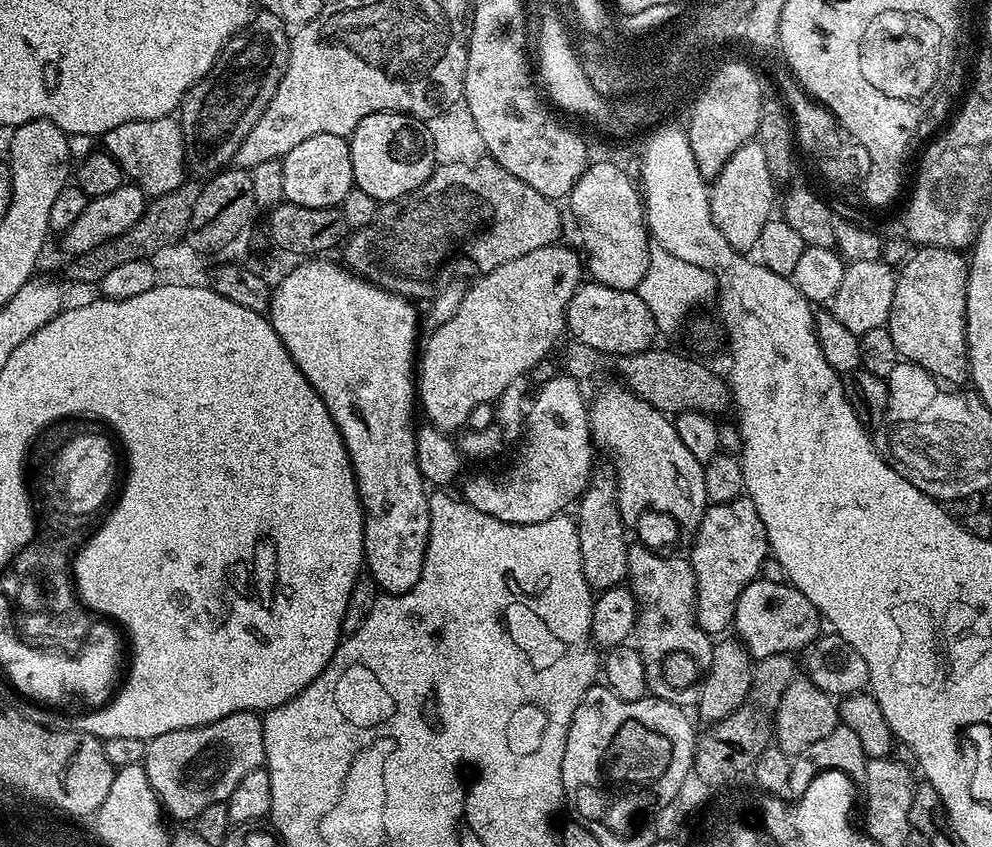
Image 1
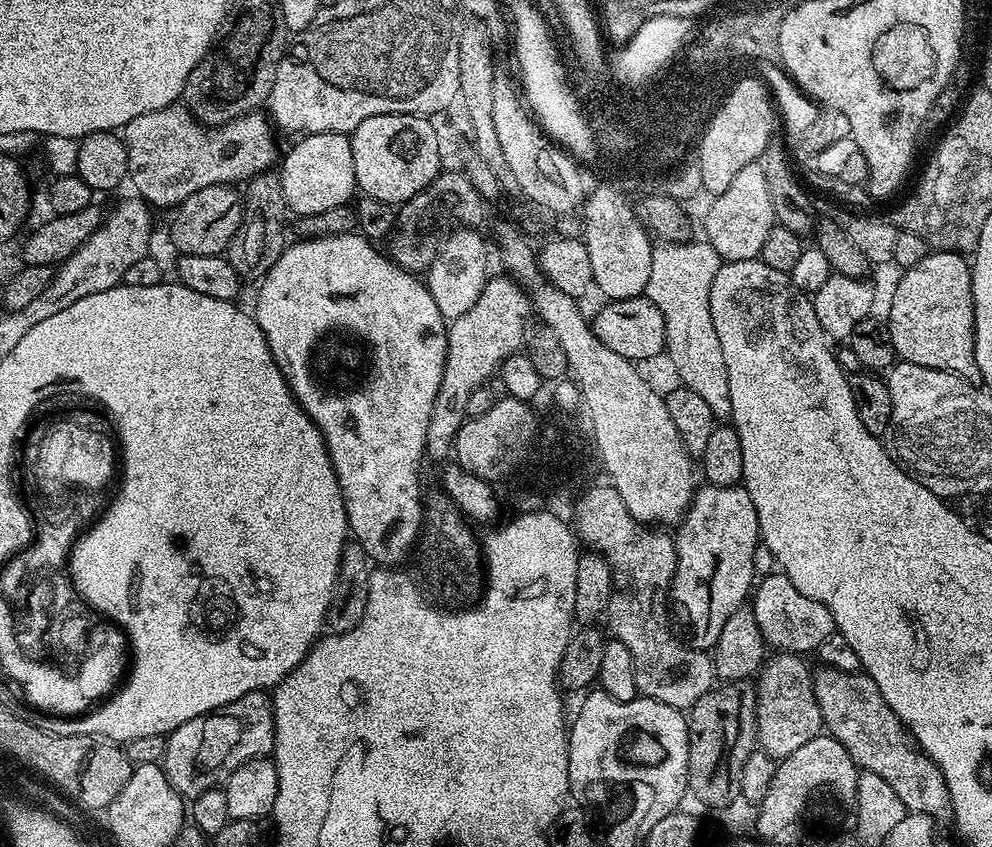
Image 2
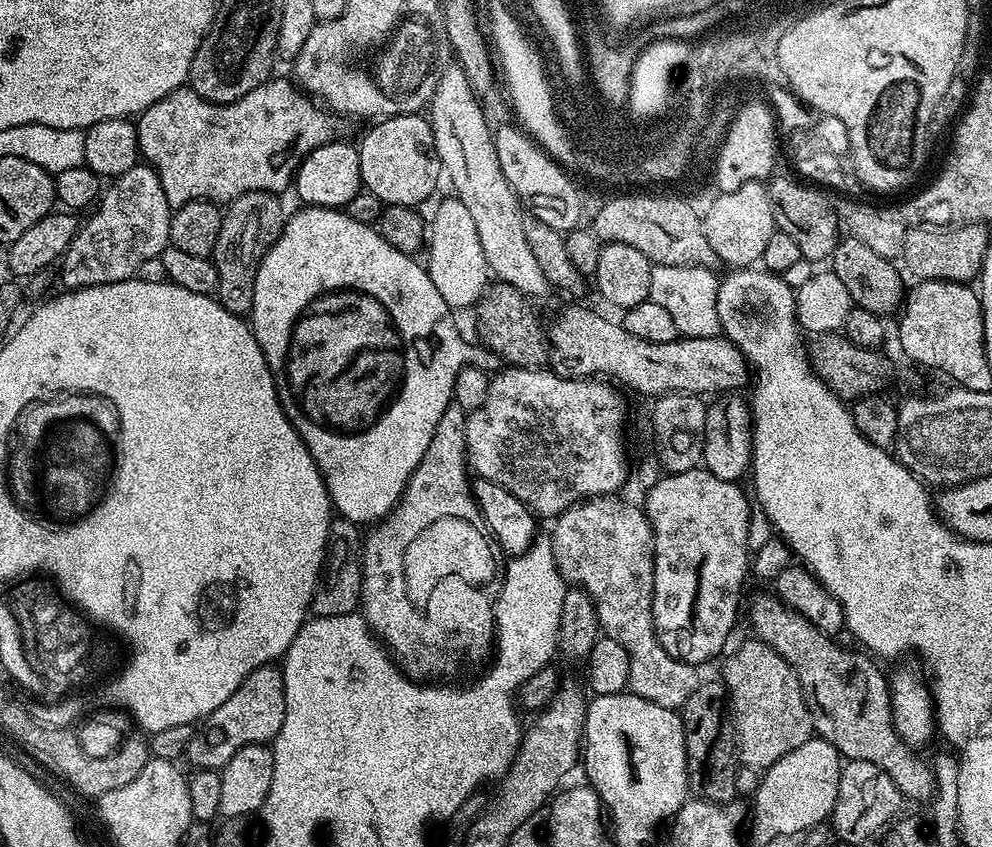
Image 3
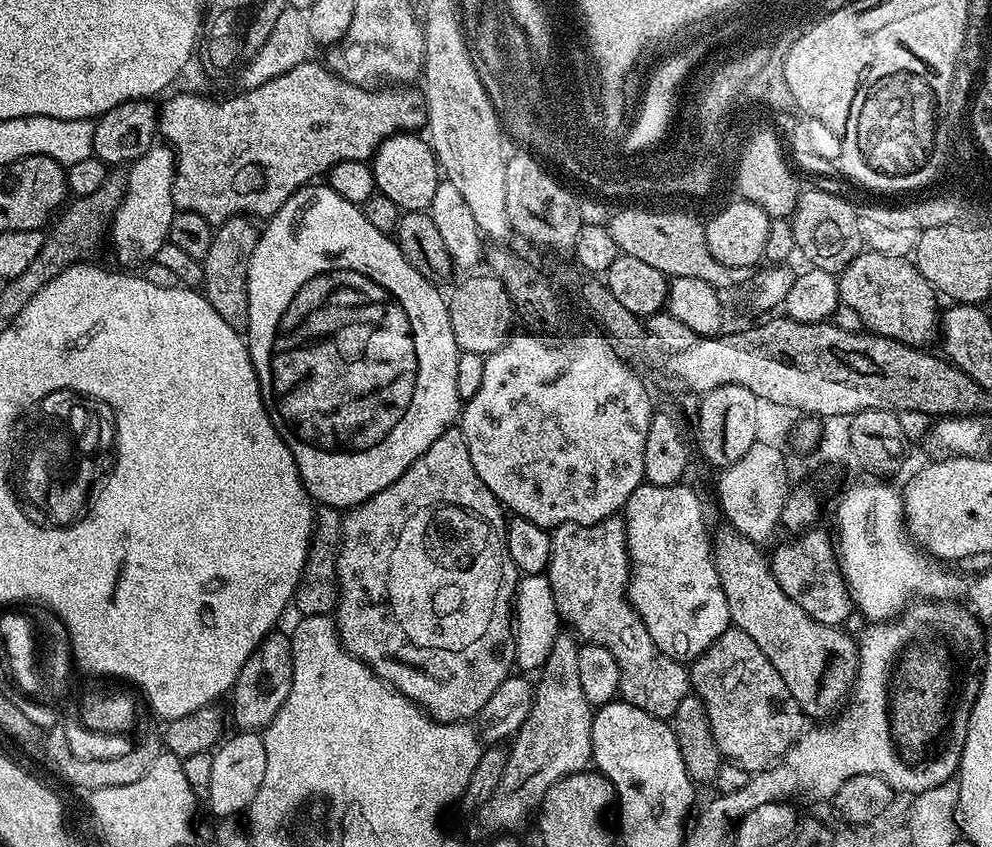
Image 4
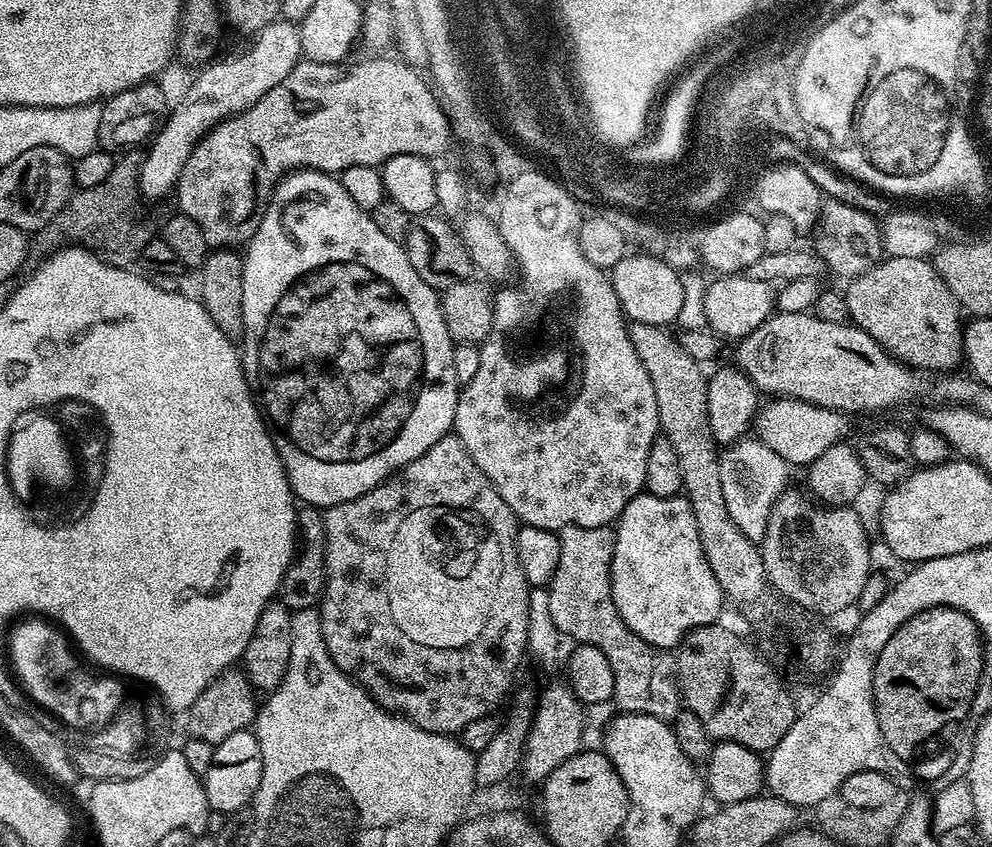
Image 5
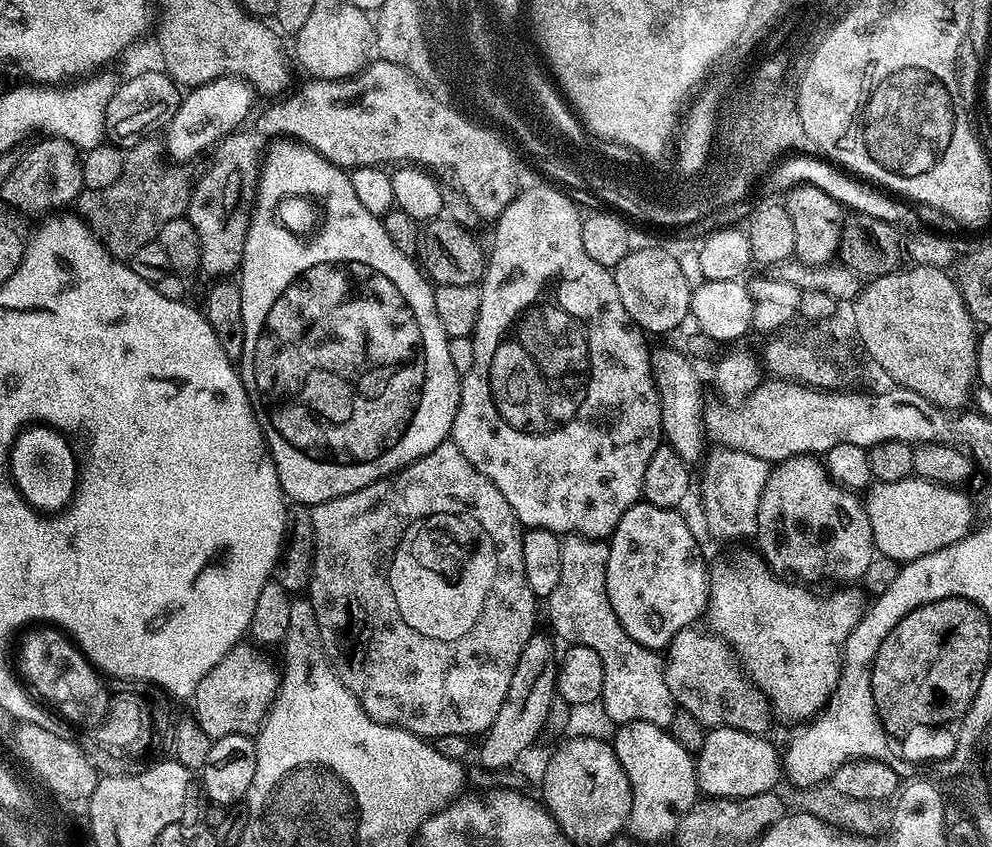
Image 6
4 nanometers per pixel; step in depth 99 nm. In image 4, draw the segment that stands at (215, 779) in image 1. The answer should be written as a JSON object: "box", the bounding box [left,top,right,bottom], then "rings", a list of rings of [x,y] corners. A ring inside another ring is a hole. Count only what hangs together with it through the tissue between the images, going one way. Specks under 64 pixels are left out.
{"box":[232,630,294,730],"rings":[[[273,630],[246,658],[246,666],[238,674],[236,684],[232,687],[232,716],[236,719],[236,728],[240,730],[263,730],[268,723],[282,710],[282,702],[286,702],[286,694],[290,694],[290,686],[294,678],[292,665],[292,637],[287,631]]]}

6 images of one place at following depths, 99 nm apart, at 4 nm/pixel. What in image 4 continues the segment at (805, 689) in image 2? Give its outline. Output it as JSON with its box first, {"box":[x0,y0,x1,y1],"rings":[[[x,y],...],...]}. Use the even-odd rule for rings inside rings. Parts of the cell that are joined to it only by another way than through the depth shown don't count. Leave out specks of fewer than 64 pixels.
{"box":[690,627,805,774],"rings":[[[728,627],[699,658],[691,661],[690,688],[704,705],[704,713],[708,715],[710,730],[721,757],[744,768],[749,774],[772,767],[792,749],[792,745],[805,731],[804,711],[798,706],[798,702],[794,702],[786,682],[782,682],[782,674],[778,674],[778,670],[770,666],[770,658],[766,658],[766,654],[758,650],[758,642],[754,642],[754,638],[750,638],[750,634],[746,634],[741,628]]]}

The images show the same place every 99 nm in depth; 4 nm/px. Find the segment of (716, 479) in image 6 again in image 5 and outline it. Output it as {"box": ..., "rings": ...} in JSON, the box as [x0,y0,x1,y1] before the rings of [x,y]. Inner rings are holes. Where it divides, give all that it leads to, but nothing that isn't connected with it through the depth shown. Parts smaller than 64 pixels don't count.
{"box":[719,438,790,544],"rings":[[[756,438],[737,441],[720,452],[719,485],[722,486],[726,512],[746,538],[757,544],[765,536],[774,502],[787,489],[788,472],[790,468],[785,460]]]}

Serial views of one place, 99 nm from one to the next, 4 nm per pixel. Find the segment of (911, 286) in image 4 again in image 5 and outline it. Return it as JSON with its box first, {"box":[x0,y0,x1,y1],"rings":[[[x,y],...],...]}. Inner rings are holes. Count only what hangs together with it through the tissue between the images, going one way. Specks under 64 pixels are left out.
{"box":[844,256,964,374],"rings":[[[888,256],[849,283],[844,292],[851,323],[866,330],[896,360],[928,374],[948,374],[961,367],[964,359],[962,307],[928,258]]]}

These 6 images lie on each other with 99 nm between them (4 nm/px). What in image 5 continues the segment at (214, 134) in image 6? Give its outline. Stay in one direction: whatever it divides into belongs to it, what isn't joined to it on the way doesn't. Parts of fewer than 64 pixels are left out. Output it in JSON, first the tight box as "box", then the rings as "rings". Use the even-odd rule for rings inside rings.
{"box":[138,18,302,200],"rings":[[[277,18],[265,26],[255,37],[253,48],[240,52],[237,56],[228,56],[225,60],[217,59],[207,66],[192,80],[192,85],[184,92],[180,101],[175,101],[159,132],[151,137],[140,162],[140,179],[138,192],[148,200],[160,200],[175,189],[178,178],[182,174],[182,166],[186,166],[186,158],[194,150],[194,146],[210,129],[245,112],[262,94],[274,90],[290,70],[302,59],[302,38],[300,29],[295,23]]]}

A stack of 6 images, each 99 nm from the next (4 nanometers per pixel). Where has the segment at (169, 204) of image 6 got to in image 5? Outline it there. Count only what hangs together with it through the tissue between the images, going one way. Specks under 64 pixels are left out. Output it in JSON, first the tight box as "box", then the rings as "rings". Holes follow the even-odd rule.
{"box":[35,151,154,268],"rings":[[[125,151],[116,160],[114,170],[110,170],[110,178],[106,178],[106,182],[73,191],[66,206],[62,206],[62,210],[58,210],[58,214],[54,214],[46,226],[35,232],[35,255],[37,252],[37,257],[47,258],[60,248],[79,246],[96,253],[101,260],[115,268],[125,267],[129,263],[128,256],[135,257],[154,236],[150,229],[132,224],[132,203],[138,200],[141,159],[139,151]]]}

